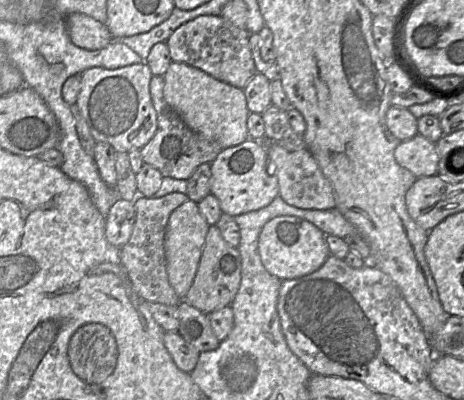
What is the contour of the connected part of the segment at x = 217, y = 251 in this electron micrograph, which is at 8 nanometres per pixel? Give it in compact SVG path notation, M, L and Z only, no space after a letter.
M210 225L193 283L183 299L204 314L210 314L233 302L241 283L242 261L237 248L229 245L215 225Z

